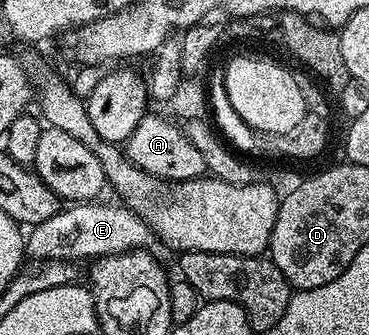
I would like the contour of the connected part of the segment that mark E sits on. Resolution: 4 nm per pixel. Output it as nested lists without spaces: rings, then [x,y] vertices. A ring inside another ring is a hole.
[[[91,201],[89,203],[76,203],[63,206],[55,215],[48,217],[48,221],[35,223],[29,228],[24,239],[24,251],[31,260],[35,259],[68,259],[79,261],[93,261],[99,255],[115,255],[125,251],[137,251],[147,246],[146,242],[152,239],[150,226],[138,216],[137,213],[121,201],[114,203],[102,203],[103,201]]]

